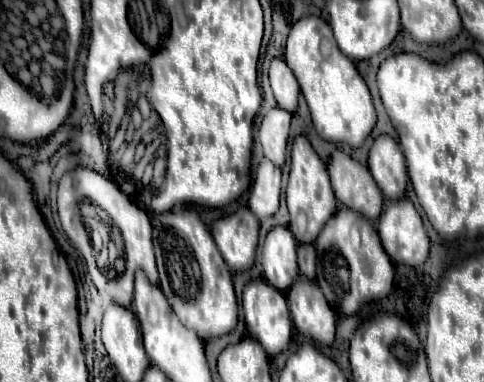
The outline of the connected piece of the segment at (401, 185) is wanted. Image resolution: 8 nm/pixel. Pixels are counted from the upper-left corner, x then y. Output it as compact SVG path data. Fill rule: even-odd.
M379 136L369 152L369 172L387 200L401 200L407 190L407 168L399 144L389 136Z

